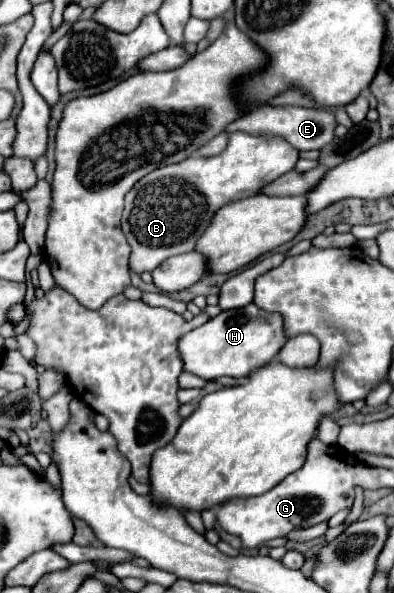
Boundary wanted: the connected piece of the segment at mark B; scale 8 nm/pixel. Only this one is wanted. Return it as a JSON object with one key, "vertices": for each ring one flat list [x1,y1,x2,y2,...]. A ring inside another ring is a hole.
{"vertices":[[232,132,228,136,228,146,224,148,224,152,216,156,210,156,210,158,190,156,182,162,168,164,168,166,158,168,156,172,146,174,126,194,126,208,122,214,122,232,132,248,130,268,136,274,144,270,152,272,166,258,194,250,194,244,200,236,198,230,206,228,208,218,212,218,212,214,218,208,222,208,228,202,256,194,264,184,270,184,278,176,294,170,298,158,300,158,298,150,292,148,282,136,258,136,258,134,248,134,248,132]]}

